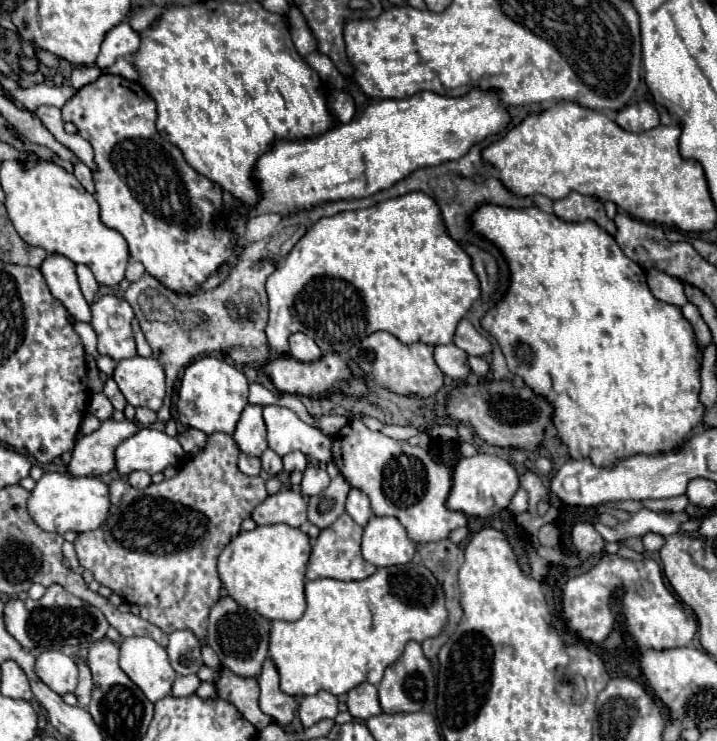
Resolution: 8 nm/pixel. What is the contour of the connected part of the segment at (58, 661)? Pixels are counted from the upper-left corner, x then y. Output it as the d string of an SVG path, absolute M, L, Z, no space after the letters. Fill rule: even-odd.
M45 651L37 657L35 673L55 693L73 693L77 687L77 665L61 651Z

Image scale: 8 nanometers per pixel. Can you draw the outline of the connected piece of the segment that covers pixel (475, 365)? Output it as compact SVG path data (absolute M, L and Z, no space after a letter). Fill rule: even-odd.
M467 357L467 363L469 363L471 371L473 371L475 375L479 375L479 377L485 377L487 371L489 371L489 365L487 365L481 357Z

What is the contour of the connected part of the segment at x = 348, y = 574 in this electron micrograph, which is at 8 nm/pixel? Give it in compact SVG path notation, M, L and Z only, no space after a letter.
M343 513L331 527L323 529L313 545L313 553L307 565L307 579L331 577L339 581L359 581L373 575L377 567L367 563L361 557L361 533L363 533L363 527L357 525L347 513Z

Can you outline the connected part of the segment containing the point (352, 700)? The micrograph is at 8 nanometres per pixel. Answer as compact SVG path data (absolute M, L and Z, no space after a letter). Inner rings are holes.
M371 683L357 685L347 693L347 707L355 719L363 719L363 721L367 721L373 715L379 715L381 705L377 697L377 687Z

